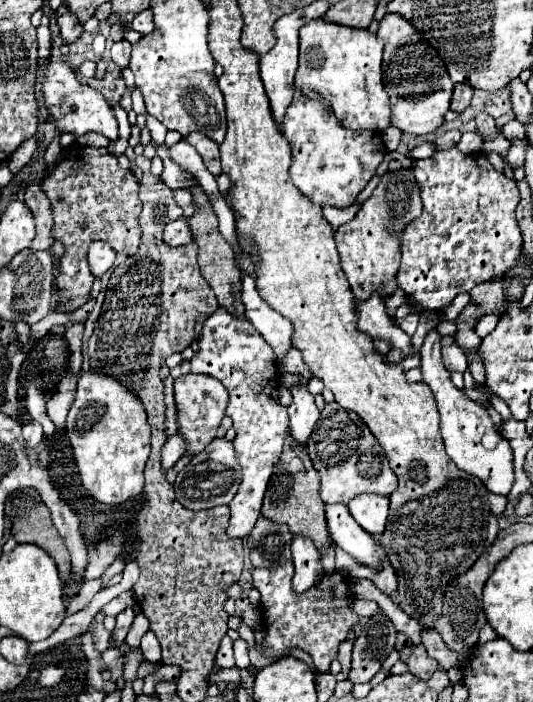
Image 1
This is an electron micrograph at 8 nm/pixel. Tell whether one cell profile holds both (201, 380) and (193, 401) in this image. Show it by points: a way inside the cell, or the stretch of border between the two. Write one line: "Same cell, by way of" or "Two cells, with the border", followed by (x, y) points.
Same cell, by way of (195, 390)

